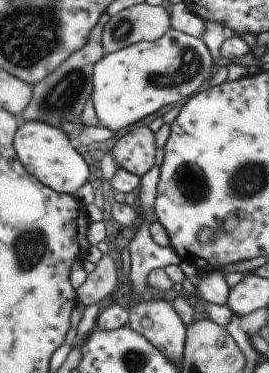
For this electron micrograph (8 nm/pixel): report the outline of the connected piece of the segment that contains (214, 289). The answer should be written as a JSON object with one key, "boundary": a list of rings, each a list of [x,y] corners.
{"boundary":[[[182,261],[179,266],[186,279],[198,288],[198,293],[204,301],[216,304],[216,306],[226,306],[226,300],[229,296],[229,284],[228,280],[224,278],[224,274],[222,274],[223,270],[207,272],[206,278],[200,278],[196,274],[199,270],[192,264]]]}

